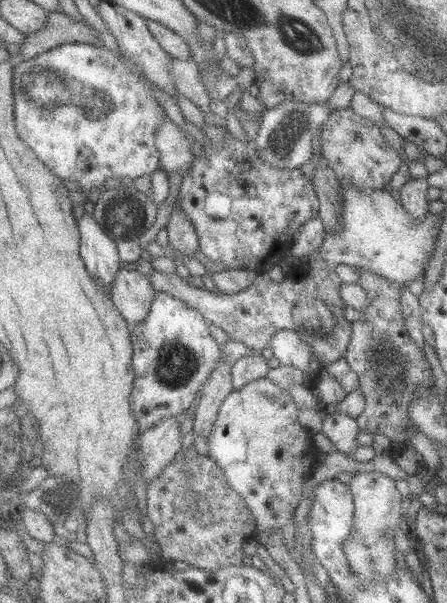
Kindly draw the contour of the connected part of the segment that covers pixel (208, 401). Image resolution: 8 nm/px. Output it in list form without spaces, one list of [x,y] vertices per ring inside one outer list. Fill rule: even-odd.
[[[225,355],[213,377],[204,386],[203,401],[199,405],[198,414],[195,416],[193,430],[197,436],[209,438],[220,417],[220,412],[225,401],[236,389],[234,385],[234,366],[227,363]]]

